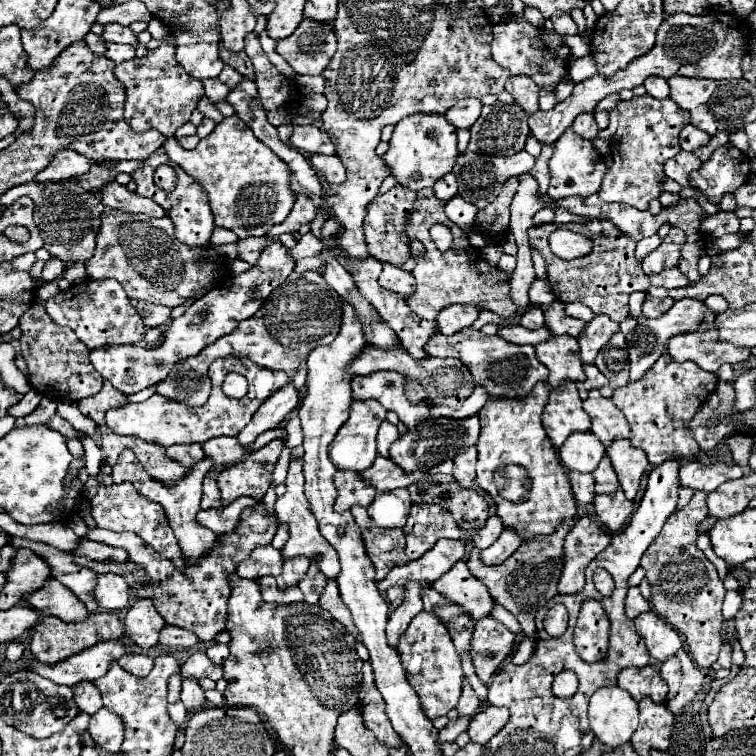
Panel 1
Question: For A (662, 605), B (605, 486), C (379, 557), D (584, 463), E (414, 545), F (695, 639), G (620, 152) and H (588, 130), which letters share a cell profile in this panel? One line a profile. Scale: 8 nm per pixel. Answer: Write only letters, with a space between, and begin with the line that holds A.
A F
B
C
D
E
G
H

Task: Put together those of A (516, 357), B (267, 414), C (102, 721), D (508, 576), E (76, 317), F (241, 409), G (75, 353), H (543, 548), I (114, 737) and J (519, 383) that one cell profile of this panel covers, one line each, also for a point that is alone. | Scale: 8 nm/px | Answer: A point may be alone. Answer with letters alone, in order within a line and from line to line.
A J
B
C I
D H
E
F
G

